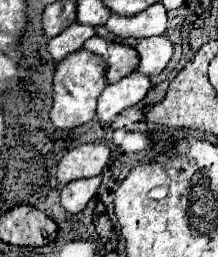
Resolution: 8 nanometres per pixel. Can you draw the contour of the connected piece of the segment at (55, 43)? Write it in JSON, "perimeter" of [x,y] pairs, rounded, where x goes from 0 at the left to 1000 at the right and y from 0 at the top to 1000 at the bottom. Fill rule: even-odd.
{"perimeter":[[[335,89],[335,97],[317,97],[280,136],[243,144],[243,152],[225,160],[225,183],[216,183],[216,191],[225,191],[234,222],[252,230],[252,245],[271,245],[271,237],[289,237],[307,214],[381,191],[381,167],[390,167],[408,144],[427,144],[427,136],[436,136],[427,105],[381,97],[381,89]]]}

